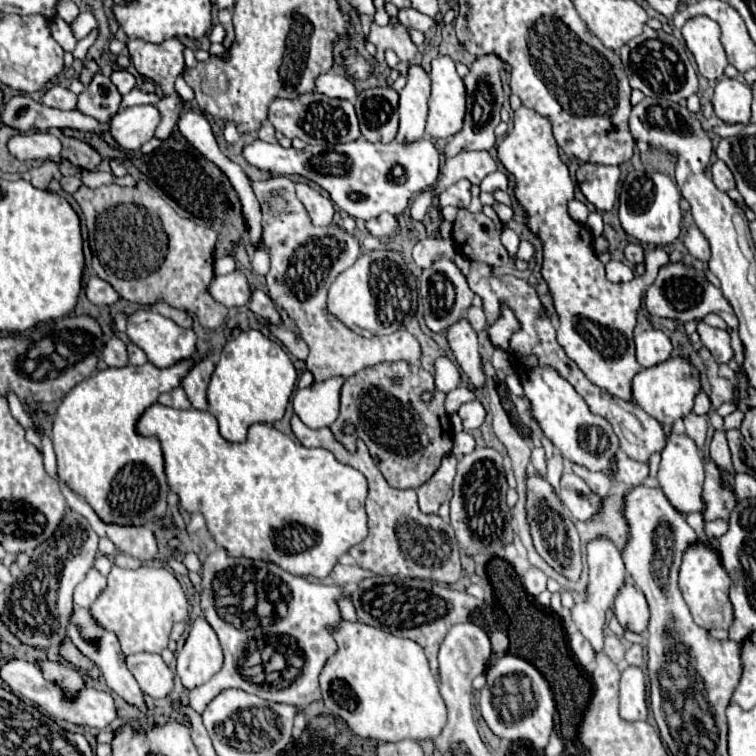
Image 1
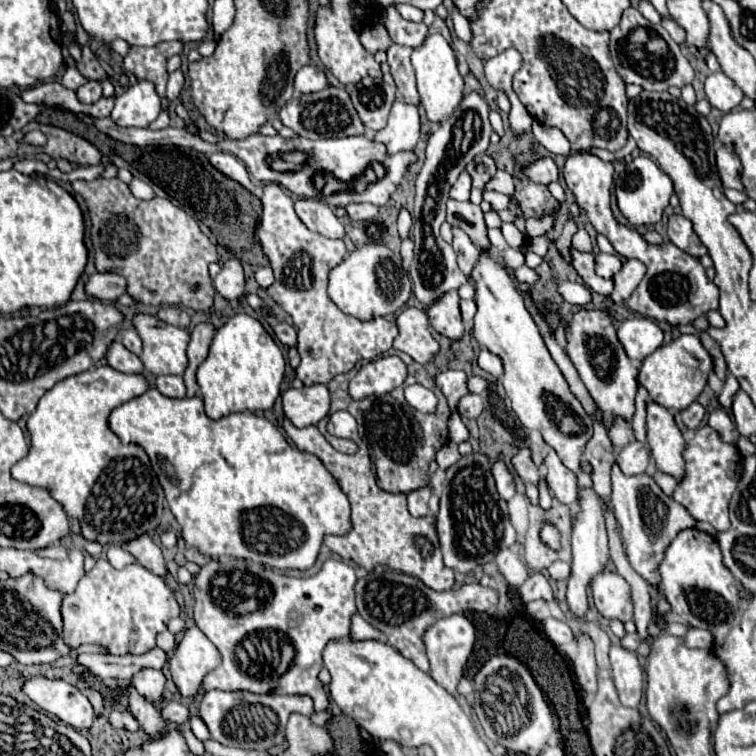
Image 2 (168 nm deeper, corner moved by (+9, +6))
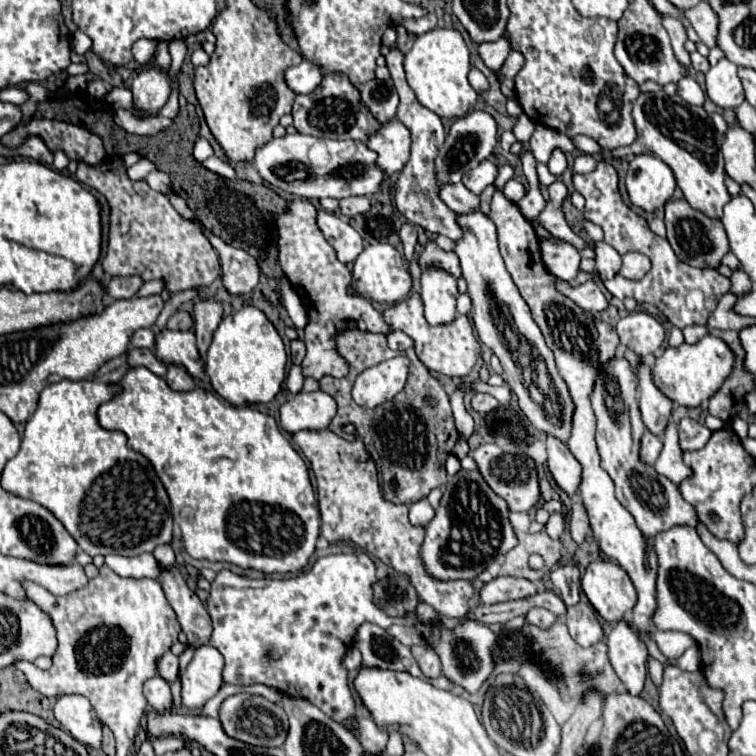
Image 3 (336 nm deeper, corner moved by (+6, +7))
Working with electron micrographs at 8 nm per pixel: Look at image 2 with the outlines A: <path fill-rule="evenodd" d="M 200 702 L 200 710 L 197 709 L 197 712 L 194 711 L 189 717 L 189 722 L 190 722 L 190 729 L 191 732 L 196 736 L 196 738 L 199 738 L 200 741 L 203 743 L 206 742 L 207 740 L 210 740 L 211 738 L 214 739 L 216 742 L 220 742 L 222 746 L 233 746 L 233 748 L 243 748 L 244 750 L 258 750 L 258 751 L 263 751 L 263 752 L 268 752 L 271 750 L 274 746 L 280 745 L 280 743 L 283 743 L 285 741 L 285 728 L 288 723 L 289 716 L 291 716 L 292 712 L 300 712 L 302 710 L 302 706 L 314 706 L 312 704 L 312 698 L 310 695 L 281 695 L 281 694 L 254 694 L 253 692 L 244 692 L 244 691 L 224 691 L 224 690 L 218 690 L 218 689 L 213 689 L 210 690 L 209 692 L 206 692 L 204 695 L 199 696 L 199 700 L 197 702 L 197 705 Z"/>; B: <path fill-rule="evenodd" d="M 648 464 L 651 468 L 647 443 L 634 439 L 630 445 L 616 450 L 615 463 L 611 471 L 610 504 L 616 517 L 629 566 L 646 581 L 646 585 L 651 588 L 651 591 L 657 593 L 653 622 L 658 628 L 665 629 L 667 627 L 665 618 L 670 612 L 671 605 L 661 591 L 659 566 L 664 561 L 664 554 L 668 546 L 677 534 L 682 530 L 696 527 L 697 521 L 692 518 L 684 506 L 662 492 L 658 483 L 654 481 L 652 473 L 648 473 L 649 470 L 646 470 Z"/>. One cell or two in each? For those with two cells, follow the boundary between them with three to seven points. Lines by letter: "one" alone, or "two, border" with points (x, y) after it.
A: two, border (197, 711), (204, 724), (211, 737)
B: two, border (616, 462), (619, 469), (625, 475), (648, 473)

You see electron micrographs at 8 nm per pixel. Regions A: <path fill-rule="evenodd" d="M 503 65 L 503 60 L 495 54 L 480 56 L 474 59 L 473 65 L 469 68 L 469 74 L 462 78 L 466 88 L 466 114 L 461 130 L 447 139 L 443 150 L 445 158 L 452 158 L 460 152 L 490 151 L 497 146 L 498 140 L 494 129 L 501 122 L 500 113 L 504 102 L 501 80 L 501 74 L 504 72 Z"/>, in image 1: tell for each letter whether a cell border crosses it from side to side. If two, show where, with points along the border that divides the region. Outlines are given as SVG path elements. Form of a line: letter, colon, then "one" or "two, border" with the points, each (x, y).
A: one

